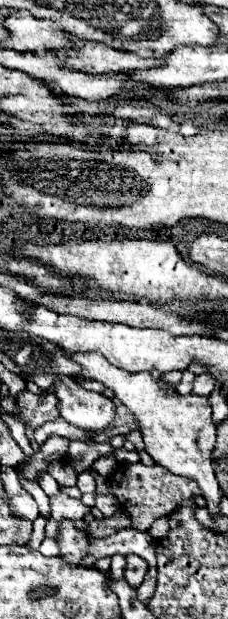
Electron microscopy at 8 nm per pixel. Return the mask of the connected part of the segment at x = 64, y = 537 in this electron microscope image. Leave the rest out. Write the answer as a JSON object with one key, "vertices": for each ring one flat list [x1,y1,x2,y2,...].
{"vertices":[[60,520,56,544,60,548,60,556,68,564,74,564,74,566,80,564,88,556,88,550,90,550,88,536,84,536,84,532,76,528,70,520]]}

